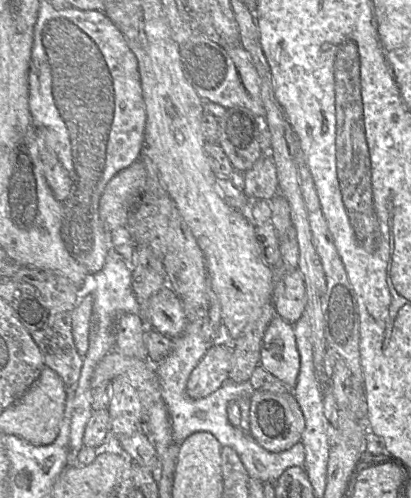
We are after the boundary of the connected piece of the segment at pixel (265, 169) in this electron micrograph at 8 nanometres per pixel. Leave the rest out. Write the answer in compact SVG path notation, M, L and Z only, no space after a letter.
M263 154L243 173L243 192L250 201L270 200L279 192L276 167L271 155Z

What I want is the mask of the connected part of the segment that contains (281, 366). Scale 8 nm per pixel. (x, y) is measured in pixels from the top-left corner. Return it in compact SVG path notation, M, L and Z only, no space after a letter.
M275 315L268 324L260 347L260 365L289 389L296 384L300 356L293 325Z

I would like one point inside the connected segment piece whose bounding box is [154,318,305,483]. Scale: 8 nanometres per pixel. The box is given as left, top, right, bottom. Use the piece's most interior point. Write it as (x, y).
(187, 415)

